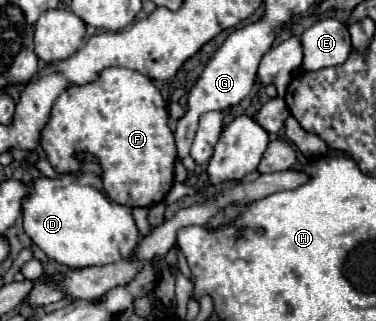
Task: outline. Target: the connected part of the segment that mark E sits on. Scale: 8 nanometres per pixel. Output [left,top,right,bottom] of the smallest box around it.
[301,17,353,71]

